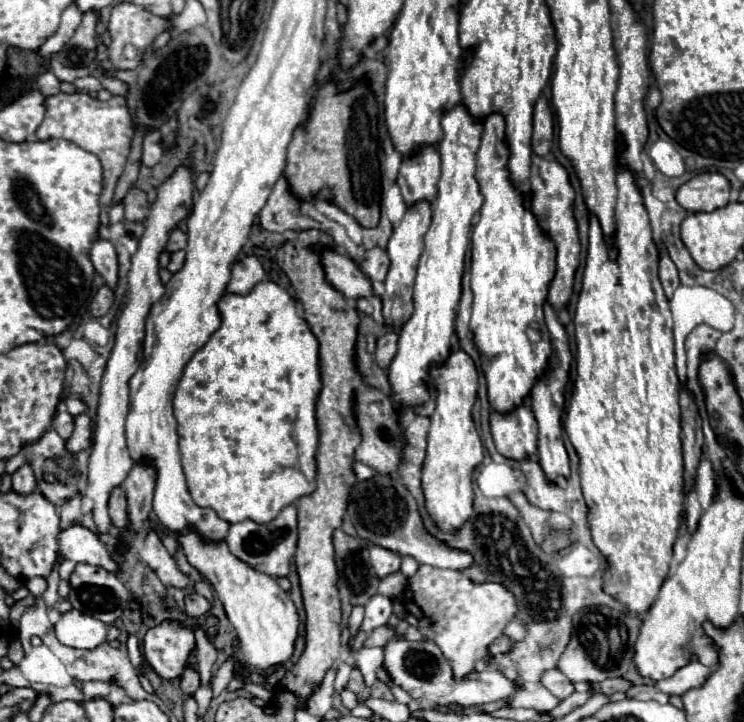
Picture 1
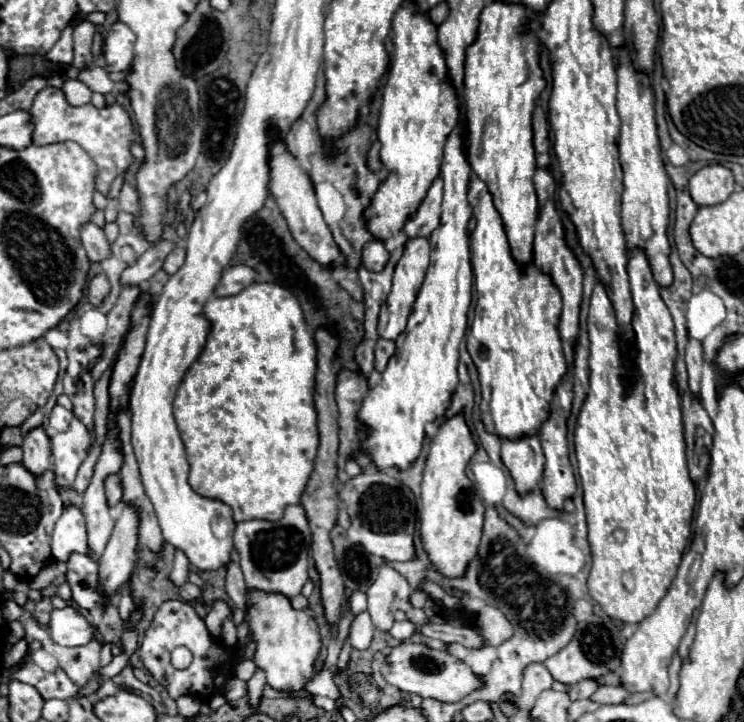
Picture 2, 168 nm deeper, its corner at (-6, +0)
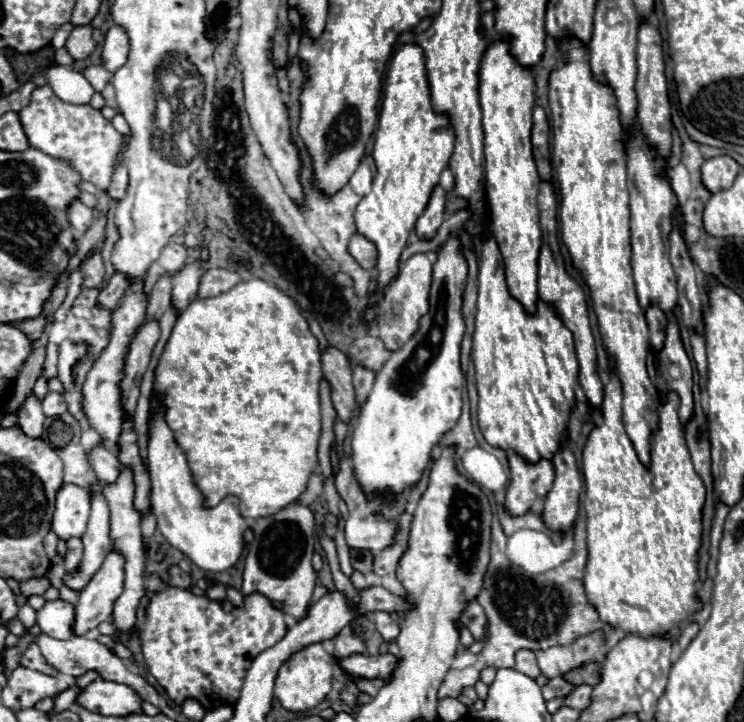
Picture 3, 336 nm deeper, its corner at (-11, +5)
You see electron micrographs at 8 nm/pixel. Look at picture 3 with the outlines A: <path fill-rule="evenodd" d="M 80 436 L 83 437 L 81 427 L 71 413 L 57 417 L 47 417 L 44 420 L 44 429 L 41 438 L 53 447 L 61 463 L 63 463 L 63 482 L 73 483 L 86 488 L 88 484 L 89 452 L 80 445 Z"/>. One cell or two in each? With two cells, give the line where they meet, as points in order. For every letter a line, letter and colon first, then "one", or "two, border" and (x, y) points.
A: one

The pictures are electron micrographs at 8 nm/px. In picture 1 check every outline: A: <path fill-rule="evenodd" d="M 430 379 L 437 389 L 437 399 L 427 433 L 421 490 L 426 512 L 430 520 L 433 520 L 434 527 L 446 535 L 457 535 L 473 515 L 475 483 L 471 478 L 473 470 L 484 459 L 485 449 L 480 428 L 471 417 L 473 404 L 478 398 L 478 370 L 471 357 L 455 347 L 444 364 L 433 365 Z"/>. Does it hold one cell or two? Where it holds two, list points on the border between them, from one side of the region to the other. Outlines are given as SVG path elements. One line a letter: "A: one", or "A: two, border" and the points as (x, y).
A: one

